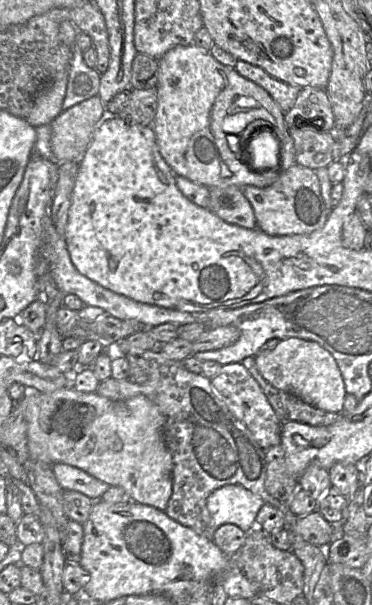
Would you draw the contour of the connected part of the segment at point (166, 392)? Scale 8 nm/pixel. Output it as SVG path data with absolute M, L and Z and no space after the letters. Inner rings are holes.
M130 350L125 356L129 364L136 364L147 371L148 380L143 384L137 384L129 379L115 379L111 376L100 382L96 392L114 401L144 395L158 407L163 415L165 419L163 437L173 462L172 494L164 511L171 519L212 540L217 527L214 527L212 523L206 500L211 492L227 484L240 485L261 497L264 503L281 509L286 516L286 528L298 518L289 512L284 502L280 502L267 492L265 488L267 471L265 450L255 441L246 425L231 413L213 388L211 378L189 371L182 361L168 359L160 351Z

